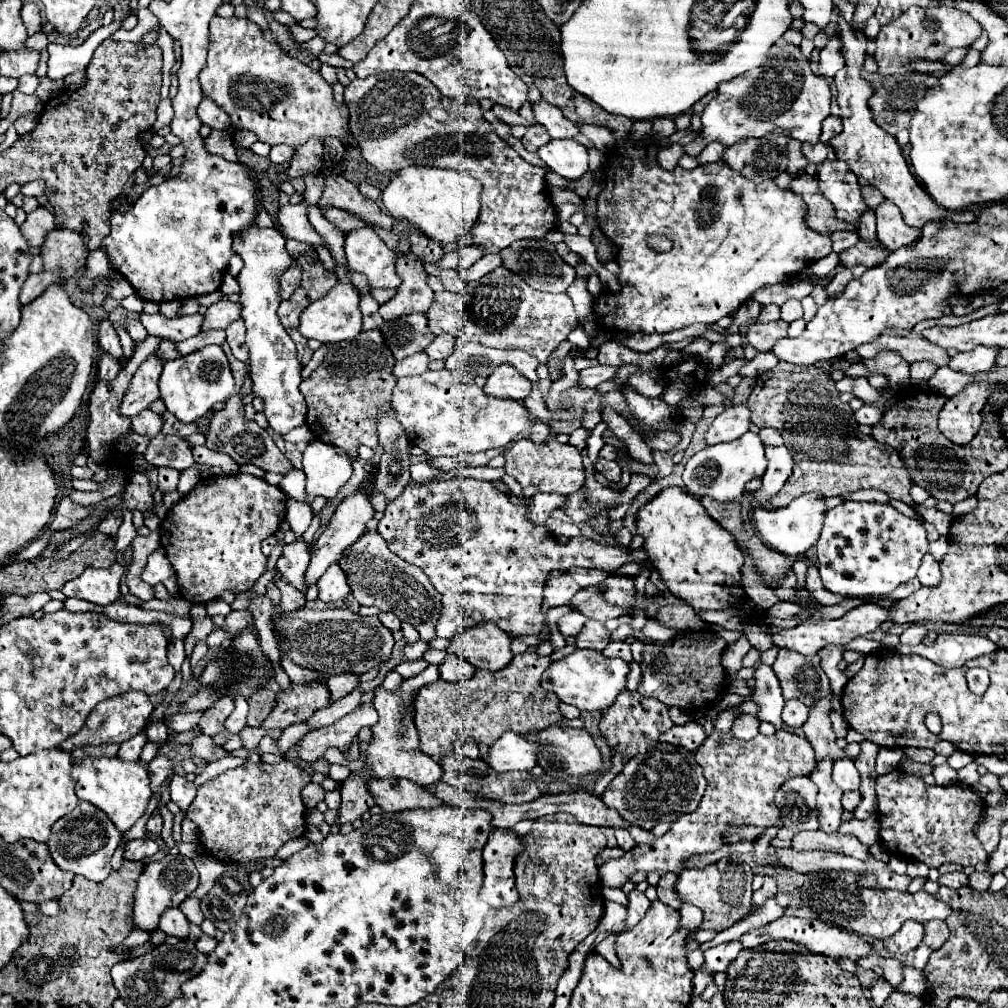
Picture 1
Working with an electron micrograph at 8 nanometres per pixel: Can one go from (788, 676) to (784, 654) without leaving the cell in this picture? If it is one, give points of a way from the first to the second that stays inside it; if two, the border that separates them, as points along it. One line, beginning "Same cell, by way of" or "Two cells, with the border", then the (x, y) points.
Same cell, by way of (788, 665)

